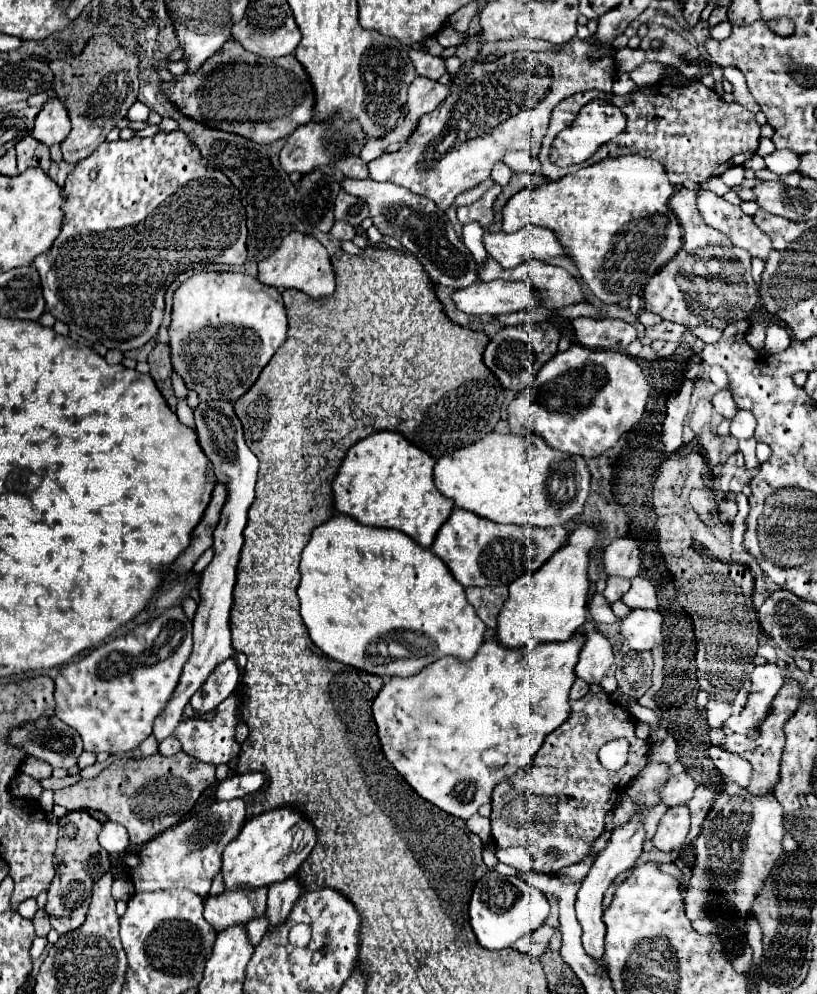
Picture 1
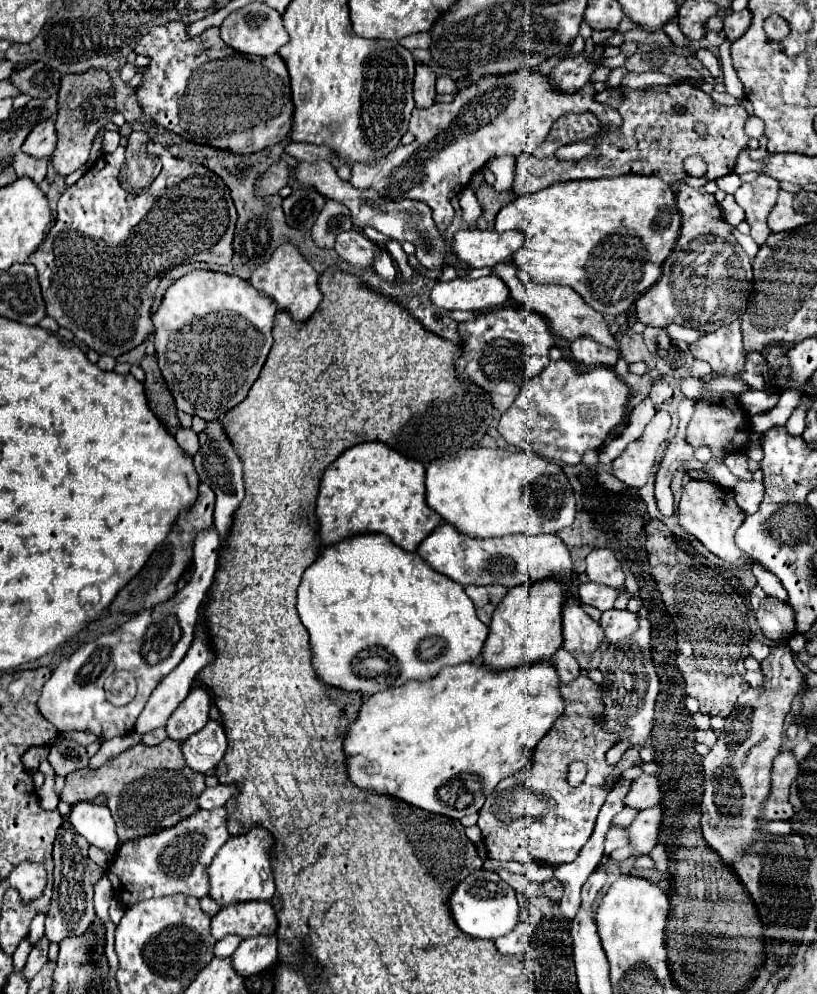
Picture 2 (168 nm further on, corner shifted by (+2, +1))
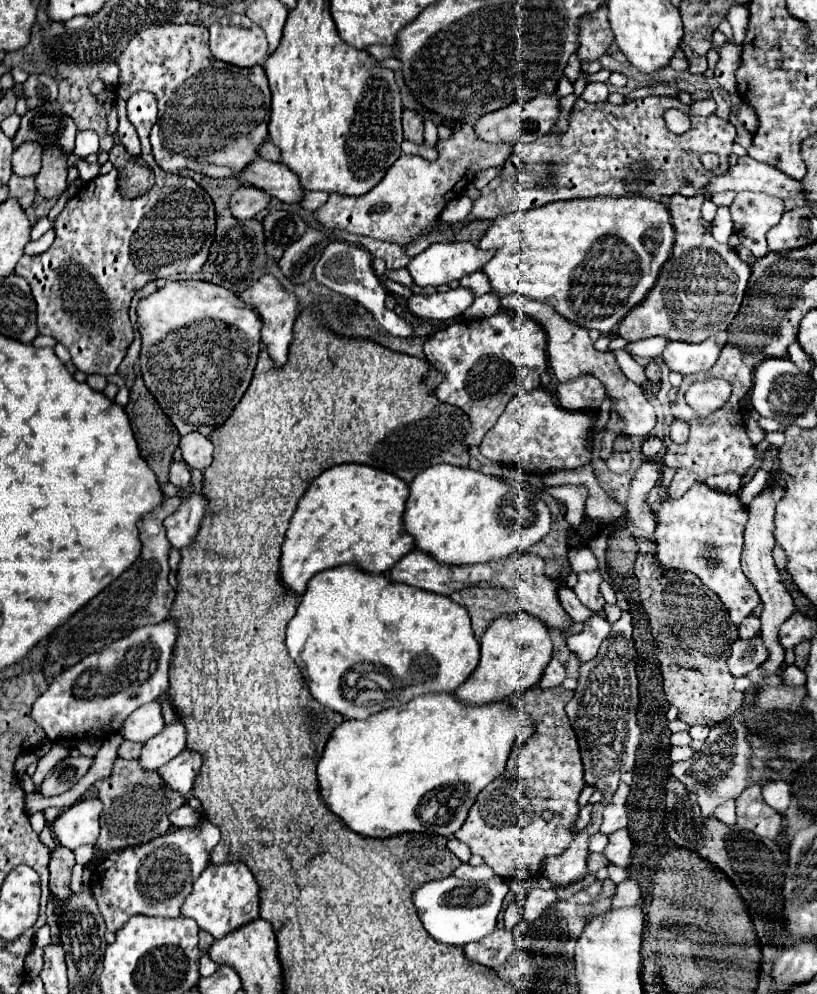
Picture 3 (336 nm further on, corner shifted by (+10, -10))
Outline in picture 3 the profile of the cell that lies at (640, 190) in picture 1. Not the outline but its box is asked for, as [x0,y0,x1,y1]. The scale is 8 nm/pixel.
[478,196,674,334]

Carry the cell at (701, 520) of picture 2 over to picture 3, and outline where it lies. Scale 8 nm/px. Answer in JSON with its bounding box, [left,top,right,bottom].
[654,484,760,624]

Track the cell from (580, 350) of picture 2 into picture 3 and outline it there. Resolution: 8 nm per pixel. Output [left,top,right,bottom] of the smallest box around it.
[556,376,606,412]

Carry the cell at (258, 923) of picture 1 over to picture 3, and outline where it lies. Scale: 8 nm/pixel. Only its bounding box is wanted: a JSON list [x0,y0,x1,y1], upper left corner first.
[200,954,220,976]

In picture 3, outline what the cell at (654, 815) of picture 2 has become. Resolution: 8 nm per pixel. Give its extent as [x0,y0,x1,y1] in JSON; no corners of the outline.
[604,830,632,868]

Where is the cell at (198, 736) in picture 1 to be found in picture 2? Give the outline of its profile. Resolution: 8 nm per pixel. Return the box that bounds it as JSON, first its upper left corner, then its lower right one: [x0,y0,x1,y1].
[182,719,228,773]

